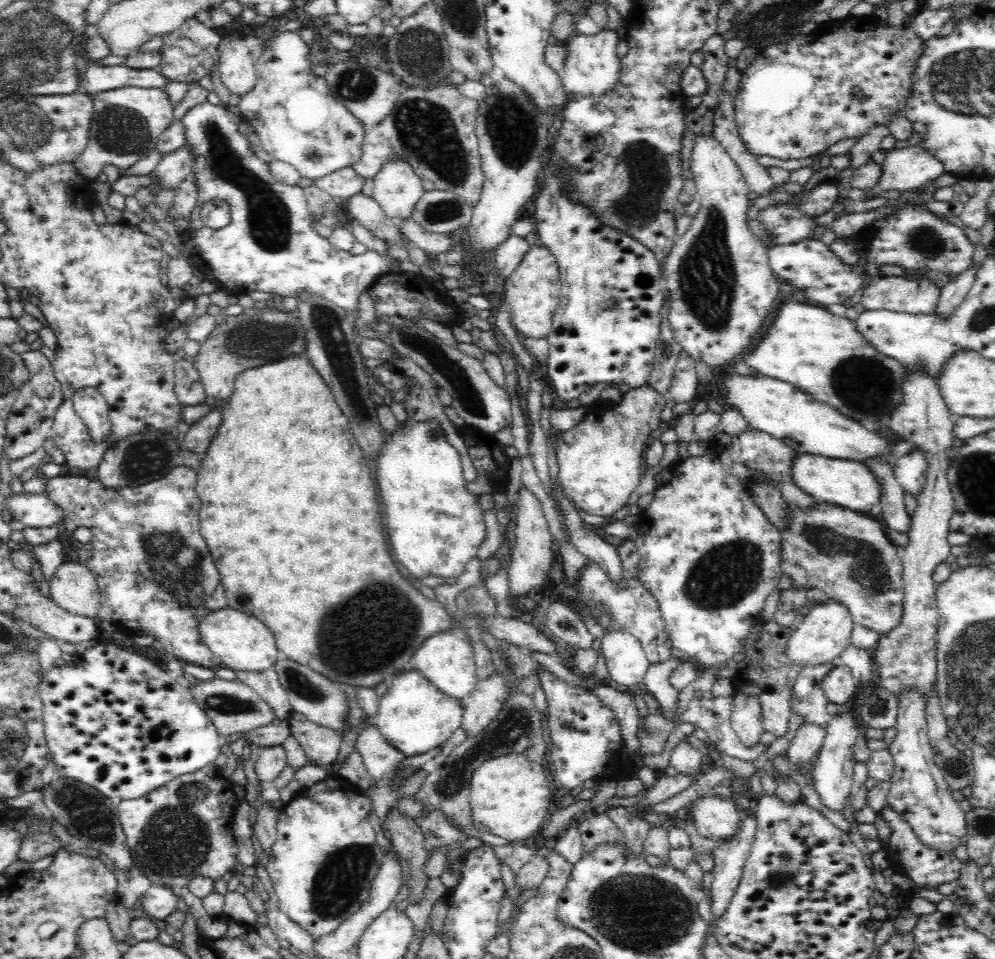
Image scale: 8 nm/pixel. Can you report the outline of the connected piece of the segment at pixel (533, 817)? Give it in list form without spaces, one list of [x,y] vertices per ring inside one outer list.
[[[511,753],[488,760],[474,772],[469,784],[469,803],[473,826],[478,831],[488,832],[511,842],[536,836],[549,818],[551,780],[546,764],[531,762],[525,755]]]

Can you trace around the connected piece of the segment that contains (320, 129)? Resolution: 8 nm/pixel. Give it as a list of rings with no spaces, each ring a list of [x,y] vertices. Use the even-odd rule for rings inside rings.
[[[285,31],[271,40],[261,57],[255,60],[254,88],[240,99],[238,107],[244,120],[259,136],[264,152],[268,153],[272,160],[291,164],[302,178],[324,178],[360,160],[366,128],[344,104],[332,96],[324,77],[313,73],[309,56],[311,47],[302,40],[299,31]]]

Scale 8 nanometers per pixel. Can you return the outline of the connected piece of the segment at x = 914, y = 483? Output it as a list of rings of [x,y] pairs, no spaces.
[[[919,448],[912,452],[895,458],[893,469],[896,481],[902,489],[912,496],[918,497],[925,484],[925,474],[927,472],[927,460]]]

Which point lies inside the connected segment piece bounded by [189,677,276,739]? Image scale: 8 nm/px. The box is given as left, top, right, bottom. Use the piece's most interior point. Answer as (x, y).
(233, 707)

